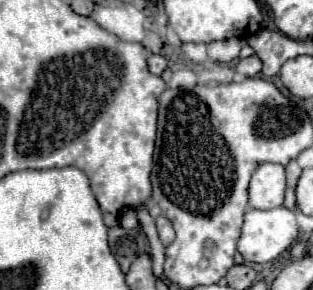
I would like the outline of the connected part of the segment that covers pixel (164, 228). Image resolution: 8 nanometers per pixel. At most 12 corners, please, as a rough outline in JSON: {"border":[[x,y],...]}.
{"border":[[164,215],[156,219],[160,241],[170,245],[174,227]]}

